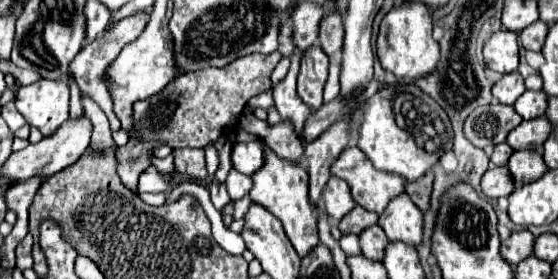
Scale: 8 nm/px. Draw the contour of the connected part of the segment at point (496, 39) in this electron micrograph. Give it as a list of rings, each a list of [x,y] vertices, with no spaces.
[[[499,30],[495,32],[483,46],[485,64],[489,70],[495,70],[499,74],[515,72],[519,66],[519,46],[517,46],[517,34],[511,30]]]

